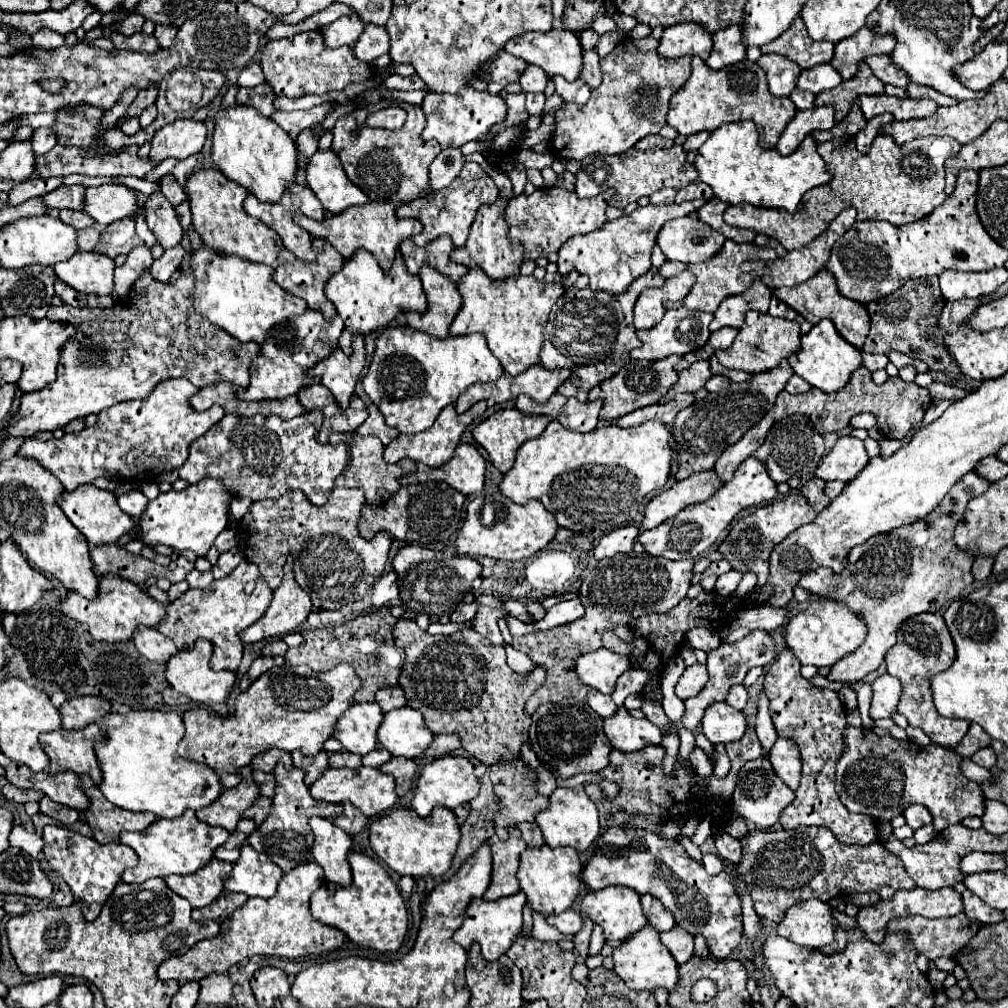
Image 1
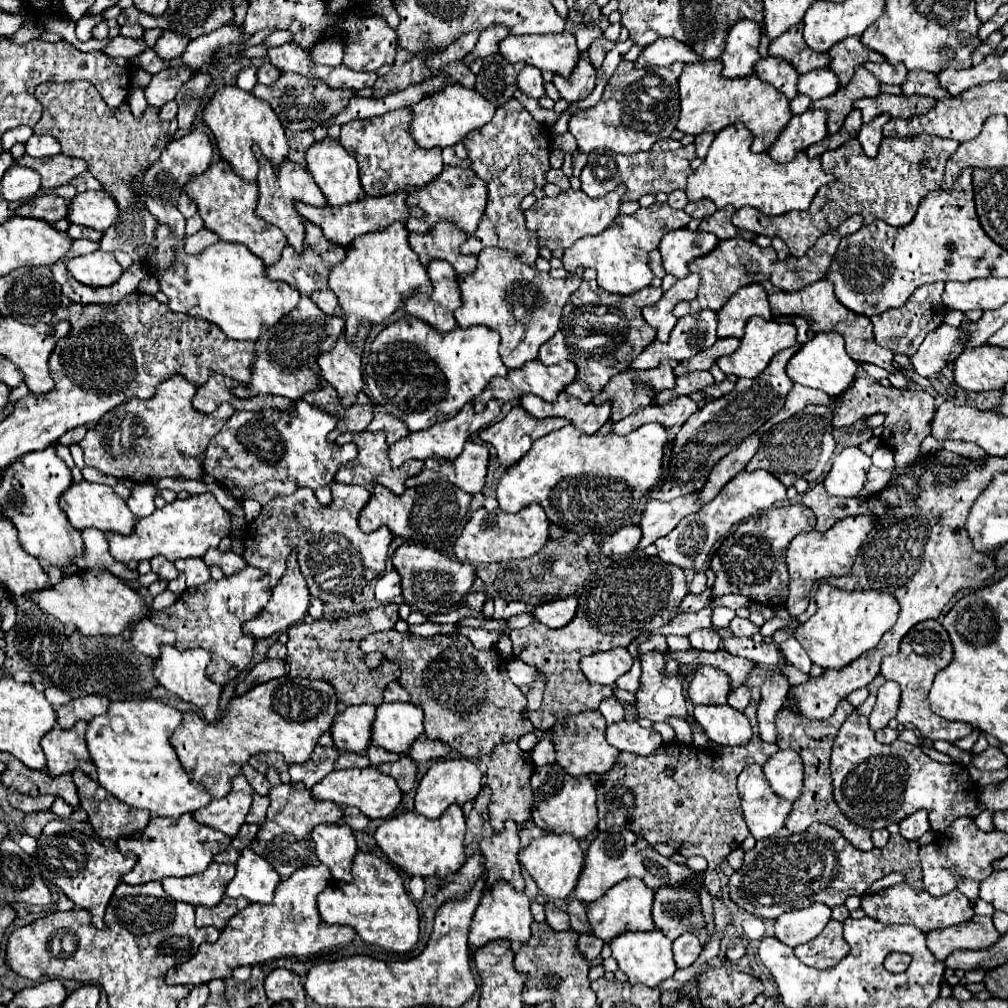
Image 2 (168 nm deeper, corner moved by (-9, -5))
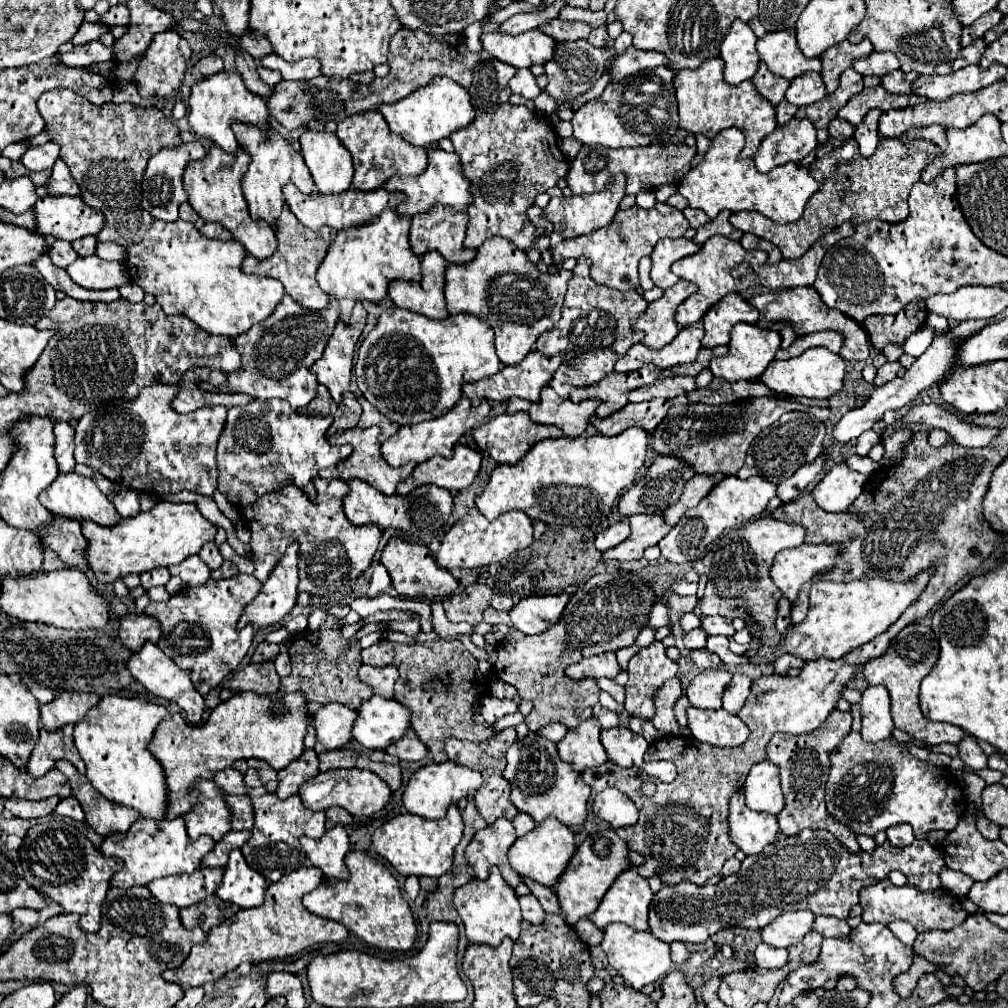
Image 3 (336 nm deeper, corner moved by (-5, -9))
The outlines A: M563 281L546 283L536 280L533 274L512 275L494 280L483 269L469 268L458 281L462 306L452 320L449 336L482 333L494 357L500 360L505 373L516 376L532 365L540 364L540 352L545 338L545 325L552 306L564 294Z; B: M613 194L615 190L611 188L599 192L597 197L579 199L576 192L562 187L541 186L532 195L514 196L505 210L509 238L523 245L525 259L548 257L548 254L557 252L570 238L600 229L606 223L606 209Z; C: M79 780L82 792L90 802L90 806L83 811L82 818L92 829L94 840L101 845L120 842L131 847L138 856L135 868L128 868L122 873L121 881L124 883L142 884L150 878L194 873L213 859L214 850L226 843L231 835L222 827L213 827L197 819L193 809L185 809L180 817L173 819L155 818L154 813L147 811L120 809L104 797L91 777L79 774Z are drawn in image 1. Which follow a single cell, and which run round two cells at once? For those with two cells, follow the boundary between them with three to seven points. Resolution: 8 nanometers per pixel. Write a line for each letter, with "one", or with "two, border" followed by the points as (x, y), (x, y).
A: one
B: one
C: two, border (156, 820), (139, 830), (125, 830), (118, 837), (118, 841)

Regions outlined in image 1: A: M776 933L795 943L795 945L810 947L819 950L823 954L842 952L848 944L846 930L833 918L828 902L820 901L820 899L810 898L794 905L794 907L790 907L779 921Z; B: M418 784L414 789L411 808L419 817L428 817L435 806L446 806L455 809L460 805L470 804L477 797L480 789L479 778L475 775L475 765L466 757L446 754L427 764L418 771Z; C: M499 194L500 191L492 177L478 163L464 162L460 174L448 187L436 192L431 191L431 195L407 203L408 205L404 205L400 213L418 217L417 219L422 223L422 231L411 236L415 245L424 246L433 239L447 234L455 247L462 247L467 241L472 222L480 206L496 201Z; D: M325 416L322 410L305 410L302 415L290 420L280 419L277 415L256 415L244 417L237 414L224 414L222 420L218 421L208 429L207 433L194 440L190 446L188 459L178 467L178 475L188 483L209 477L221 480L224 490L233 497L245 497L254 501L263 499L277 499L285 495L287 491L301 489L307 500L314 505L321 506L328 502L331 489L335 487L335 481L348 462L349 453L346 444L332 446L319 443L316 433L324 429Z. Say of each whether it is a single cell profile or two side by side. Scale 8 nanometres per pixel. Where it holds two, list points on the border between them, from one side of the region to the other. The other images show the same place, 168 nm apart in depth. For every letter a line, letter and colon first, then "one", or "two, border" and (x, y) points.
A: two, border (833, 918), (833, 938), (819, 949)
B: one
C: one
D: one

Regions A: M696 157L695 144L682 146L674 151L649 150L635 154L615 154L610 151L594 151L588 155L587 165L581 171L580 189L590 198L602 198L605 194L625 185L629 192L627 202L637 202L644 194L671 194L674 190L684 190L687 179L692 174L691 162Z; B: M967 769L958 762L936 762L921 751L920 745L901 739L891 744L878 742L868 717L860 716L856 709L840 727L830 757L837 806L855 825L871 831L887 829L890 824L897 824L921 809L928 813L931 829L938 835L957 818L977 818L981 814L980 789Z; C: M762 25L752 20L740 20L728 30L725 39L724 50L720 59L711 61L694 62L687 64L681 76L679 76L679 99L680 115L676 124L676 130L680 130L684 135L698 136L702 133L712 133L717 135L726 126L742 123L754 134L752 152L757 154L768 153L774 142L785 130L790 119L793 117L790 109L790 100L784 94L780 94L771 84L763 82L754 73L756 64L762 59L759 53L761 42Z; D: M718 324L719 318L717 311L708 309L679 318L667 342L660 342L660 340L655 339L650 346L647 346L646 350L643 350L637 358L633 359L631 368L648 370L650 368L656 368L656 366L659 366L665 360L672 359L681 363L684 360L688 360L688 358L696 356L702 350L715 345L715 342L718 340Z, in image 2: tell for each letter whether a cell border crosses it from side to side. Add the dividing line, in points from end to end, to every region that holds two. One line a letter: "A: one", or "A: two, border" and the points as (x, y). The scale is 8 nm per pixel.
A: one
B: one
C: two, border (720, 59), (720, 72), (725, 77), (740, 77), (753, 73)
D: one

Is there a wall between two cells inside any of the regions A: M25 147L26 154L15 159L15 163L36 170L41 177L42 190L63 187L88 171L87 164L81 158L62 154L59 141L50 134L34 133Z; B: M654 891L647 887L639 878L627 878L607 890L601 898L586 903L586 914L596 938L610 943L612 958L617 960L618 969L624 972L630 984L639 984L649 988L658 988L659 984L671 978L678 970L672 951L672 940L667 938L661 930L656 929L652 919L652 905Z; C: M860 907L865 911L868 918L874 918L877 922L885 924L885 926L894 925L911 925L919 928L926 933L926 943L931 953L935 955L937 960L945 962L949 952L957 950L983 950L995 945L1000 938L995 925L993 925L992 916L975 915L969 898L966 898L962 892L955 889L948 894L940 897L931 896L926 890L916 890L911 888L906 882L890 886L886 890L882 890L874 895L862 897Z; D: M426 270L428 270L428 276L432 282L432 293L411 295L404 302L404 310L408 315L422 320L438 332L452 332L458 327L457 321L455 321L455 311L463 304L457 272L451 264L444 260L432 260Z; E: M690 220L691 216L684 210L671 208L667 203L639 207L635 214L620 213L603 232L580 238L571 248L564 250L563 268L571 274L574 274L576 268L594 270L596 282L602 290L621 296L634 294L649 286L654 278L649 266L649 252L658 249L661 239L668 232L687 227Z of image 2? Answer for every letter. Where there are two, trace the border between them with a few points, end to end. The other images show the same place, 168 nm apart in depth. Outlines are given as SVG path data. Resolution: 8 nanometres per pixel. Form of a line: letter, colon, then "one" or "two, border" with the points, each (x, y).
A: two, border (26, 152), (28, 155), (37, 157), (46, 157), (60, 153)
B: two, border (655, 929), (648, 931), (624, 931), (614, 937), (610, 943)
C: two, border (974, 915), (961, 923), (925, 932)
D: one
E: one

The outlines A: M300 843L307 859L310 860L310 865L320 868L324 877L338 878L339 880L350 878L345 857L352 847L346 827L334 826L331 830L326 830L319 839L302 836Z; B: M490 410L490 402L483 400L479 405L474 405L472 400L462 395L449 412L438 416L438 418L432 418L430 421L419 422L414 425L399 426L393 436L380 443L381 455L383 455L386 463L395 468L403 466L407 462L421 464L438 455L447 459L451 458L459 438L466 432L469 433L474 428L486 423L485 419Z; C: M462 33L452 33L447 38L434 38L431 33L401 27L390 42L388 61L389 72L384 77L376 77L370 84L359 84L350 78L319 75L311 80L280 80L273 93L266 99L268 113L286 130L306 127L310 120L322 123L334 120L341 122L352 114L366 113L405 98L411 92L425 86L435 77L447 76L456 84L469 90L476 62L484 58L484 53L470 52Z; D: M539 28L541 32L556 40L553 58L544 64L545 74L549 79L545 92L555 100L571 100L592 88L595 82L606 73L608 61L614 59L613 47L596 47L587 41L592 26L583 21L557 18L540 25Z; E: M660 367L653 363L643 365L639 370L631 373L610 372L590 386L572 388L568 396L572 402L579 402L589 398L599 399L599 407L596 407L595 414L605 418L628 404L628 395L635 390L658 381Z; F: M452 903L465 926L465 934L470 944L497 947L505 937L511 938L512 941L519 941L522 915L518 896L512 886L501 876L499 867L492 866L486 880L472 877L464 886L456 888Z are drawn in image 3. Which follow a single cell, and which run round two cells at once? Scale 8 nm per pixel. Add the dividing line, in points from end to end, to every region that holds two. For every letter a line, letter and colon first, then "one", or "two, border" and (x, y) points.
A: one
B: one
C: one
D: two, border (586, 39), (571, 40), (556, 41)
E: one
F: one

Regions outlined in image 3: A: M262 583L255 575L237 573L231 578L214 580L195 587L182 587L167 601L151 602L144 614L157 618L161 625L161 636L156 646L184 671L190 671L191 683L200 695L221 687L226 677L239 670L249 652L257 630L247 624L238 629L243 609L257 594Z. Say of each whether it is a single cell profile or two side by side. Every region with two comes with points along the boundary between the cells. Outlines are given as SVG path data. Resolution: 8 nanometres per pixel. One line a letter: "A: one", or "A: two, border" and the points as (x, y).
A: one

